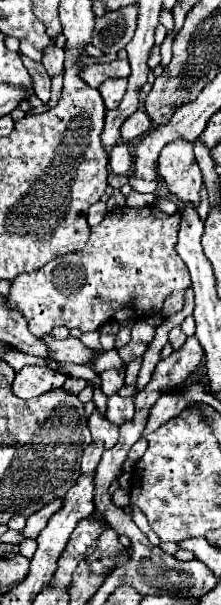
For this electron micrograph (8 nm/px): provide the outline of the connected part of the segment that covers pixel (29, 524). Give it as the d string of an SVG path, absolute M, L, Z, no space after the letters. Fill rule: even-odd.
M62 500L50 502L50 504L44 506L42 510L38 510L36 514L28 516L28 520L26 520L26 528L22 530L24 538L36 538L36 536L40 534L40 530L46 526L46 522L50 520L50 516L60 508L60 504L62 504Z

